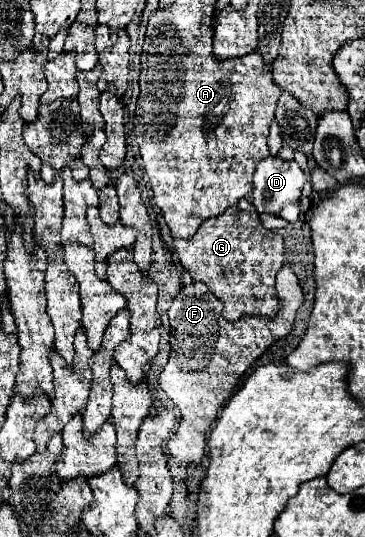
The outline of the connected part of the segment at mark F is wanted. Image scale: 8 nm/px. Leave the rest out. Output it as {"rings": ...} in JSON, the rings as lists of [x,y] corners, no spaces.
{"rings":[[[283,266],[277,272],[275,288],[277,298],[281,300],[281,310],[273,320],[243,316],[239,318],[239,322],[227,322],[221,316],[221,302],[213,294],[207,294],[207,286],[203,286],[201,282],[187,282],[175,296],[167,312],[171,322],[171,354],[167,366],[159,376],[159,384],[179,408],[181,416],[177,430],[167,444],[171,456],[177,462],[201,464],[207,432],[213,428],[219,412],[231,398],[243,374],[273,342],[293,330],[295,312],[303,302],[303,290],[289,266]]]}

